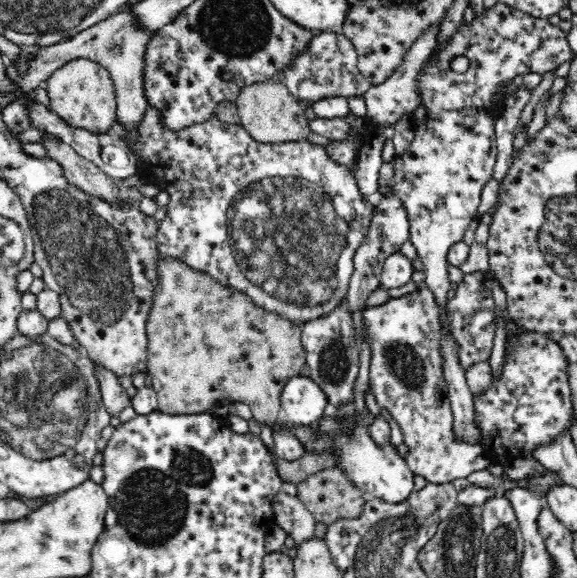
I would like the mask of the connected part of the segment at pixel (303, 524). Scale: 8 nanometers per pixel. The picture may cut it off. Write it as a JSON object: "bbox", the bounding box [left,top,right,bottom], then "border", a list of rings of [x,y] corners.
{"bbox":[272,489,317,558],"border":[[[283,489],[274,496],[272,507],[275,523],[294,539],[295,544],[291,551],[288,551],[288,555],[294,558],[300,543],[315,537],[314,527],[317,521],[298,497],[284,492]]]}

